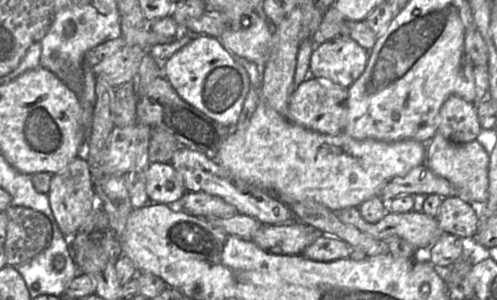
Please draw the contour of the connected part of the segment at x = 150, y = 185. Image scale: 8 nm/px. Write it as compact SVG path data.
M150 163L146 173L146 193L150 202L170 205L181 199L186 189L170 163Z

